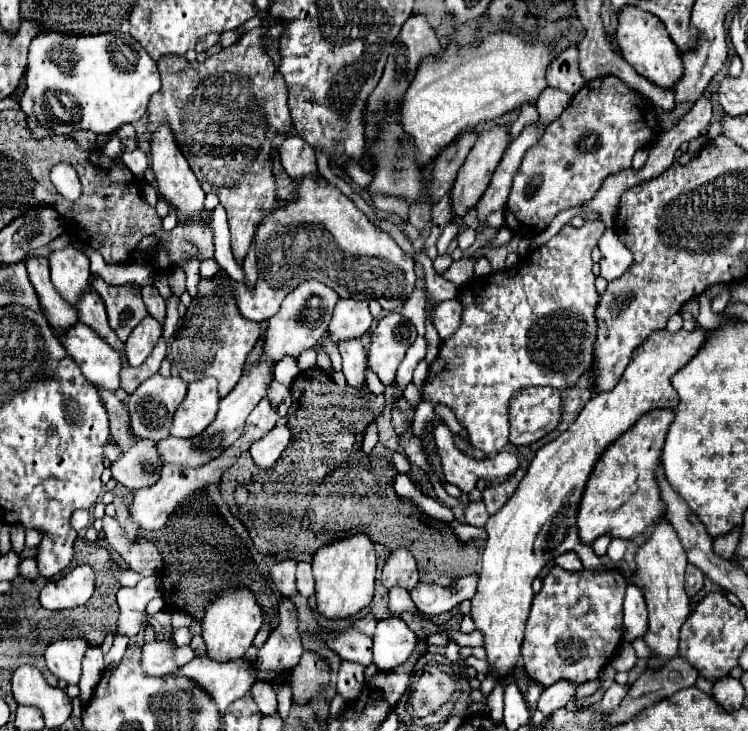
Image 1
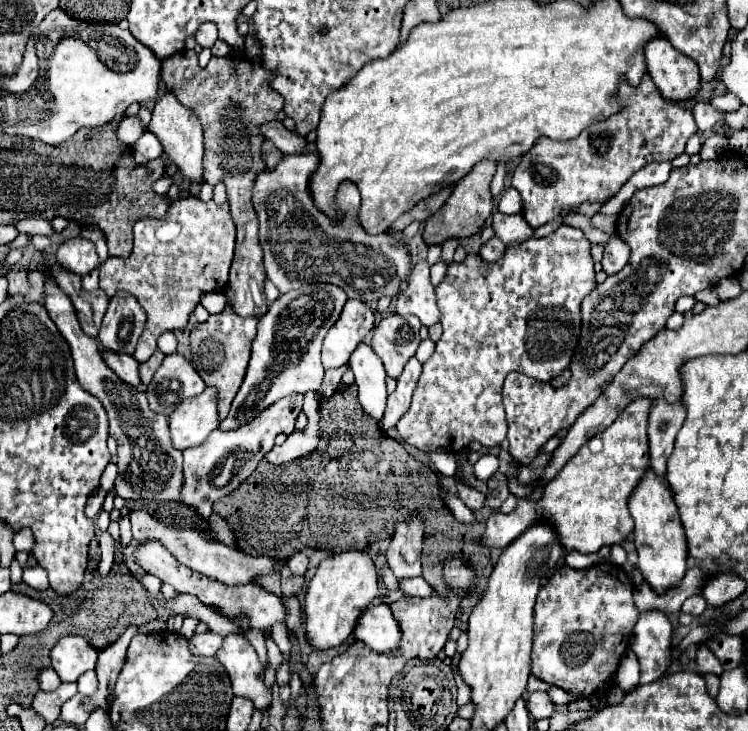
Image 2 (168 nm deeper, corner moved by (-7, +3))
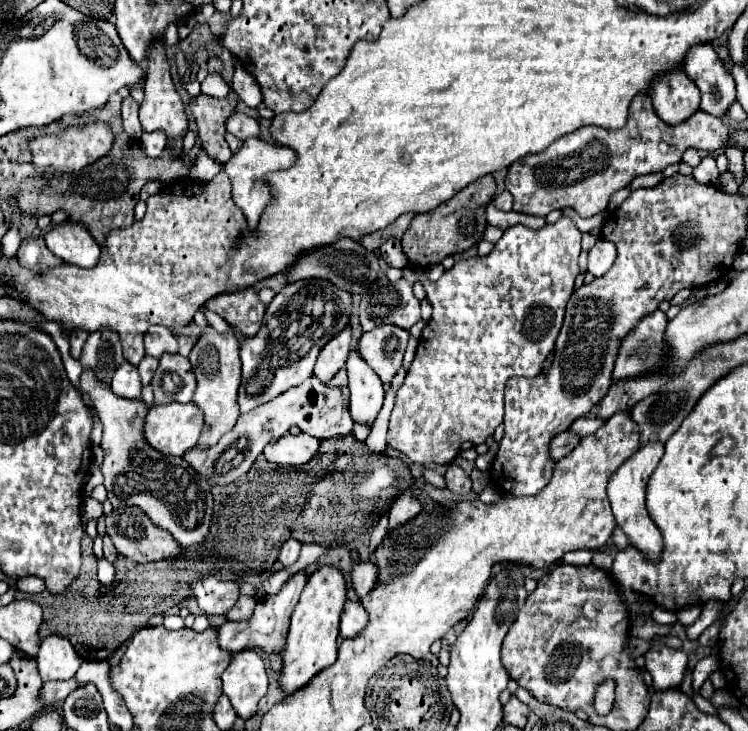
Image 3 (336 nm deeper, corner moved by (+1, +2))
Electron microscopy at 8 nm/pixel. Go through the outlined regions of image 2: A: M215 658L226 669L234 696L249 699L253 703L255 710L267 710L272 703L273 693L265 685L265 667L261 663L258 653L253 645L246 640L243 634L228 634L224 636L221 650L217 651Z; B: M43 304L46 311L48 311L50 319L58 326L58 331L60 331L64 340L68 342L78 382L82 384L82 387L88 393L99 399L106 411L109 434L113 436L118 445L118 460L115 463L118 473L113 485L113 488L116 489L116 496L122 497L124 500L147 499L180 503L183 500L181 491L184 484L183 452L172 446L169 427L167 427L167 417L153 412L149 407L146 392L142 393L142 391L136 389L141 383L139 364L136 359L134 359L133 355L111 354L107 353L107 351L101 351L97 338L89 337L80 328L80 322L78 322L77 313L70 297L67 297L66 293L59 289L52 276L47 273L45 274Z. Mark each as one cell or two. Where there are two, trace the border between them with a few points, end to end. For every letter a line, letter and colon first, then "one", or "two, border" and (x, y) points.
A: one
B: two, border (101, 351), (101, 357), (104, 362), (124, 382), (135, 387)

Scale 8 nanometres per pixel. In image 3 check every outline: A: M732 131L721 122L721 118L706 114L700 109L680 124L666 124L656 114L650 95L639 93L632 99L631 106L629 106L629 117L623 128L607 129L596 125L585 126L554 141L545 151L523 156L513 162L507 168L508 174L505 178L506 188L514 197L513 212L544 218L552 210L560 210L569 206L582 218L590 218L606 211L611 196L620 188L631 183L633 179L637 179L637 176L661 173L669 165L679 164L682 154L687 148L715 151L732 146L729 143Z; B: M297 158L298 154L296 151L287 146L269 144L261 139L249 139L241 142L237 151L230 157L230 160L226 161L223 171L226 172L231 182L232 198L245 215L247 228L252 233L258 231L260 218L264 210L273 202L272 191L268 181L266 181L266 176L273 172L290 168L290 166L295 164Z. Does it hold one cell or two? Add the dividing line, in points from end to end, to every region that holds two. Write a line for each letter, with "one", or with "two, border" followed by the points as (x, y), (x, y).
A: one
B: one

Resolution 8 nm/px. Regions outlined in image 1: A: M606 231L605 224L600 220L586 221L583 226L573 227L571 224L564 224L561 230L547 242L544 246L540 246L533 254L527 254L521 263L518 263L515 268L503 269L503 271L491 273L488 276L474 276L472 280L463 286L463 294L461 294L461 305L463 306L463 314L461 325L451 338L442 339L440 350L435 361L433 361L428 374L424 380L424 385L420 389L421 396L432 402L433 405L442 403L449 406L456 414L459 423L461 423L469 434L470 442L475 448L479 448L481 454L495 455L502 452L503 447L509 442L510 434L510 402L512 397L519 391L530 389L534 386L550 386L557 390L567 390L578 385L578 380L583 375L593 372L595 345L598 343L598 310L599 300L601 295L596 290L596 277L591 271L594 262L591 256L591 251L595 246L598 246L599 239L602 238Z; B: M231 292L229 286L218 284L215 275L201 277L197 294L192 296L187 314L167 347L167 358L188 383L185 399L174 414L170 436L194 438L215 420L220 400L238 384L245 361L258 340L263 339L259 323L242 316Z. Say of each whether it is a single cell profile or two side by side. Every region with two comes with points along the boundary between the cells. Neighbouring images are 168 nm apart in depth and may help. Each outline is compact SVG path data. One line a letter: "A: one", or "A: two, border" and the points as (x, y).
A: one
B: two, border (188, 383), (194, 379), (211, 376), (217, 383), (218, 395), (221, 398)

